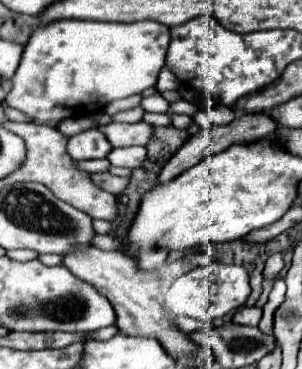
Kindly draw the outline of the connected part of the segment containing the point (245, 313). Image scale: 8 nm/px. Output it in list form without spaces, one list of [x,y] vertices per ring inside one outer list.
[[[242,306],[234,314],[234,322],[246,324],[246,326],[258,326],[260,318],[262,318],[262,308],[258,308],[258,306]]]

